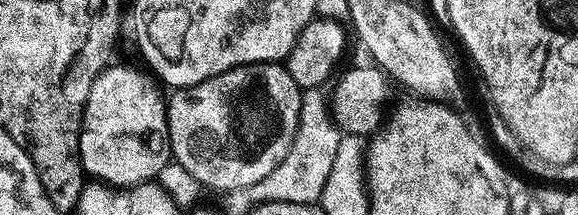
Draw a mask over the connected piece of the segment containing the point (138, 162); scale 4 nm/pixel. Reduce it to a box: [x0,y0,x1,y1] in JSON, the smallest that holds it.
[81,65,171,188]

